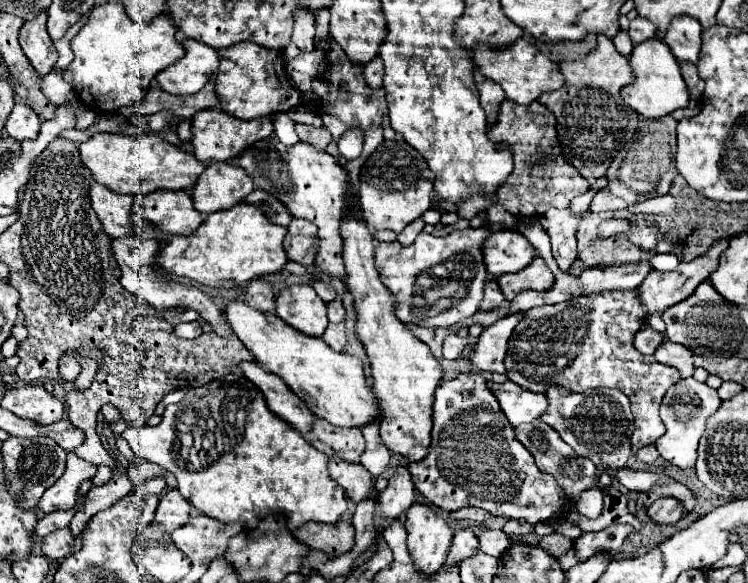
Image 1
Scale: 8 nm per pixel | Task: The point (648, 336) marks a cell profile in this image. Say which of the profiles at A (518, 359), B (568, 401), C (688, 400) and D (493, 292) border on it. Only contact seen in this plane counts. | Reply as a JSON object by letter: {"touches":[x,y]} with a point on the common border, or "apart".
{"A":{"touches":[635,347]},"B":"apart","C":"apart","D":"apart"}

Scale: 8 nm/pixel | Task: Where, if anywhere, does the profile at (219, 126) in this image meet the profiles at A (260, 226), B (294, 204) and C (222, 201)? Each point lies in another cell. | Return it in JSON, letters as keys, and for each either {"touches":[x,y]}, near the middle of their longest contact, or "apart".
{"A":"apart","B":{"touches":[250,146]},"C":{"touches":[219,161]}}

